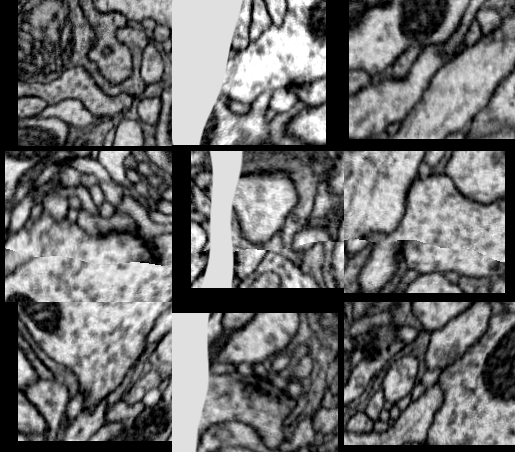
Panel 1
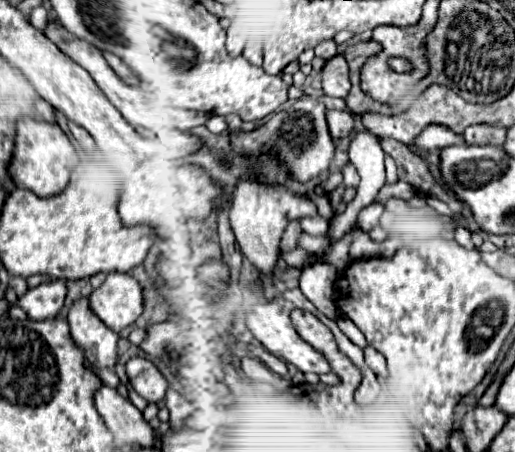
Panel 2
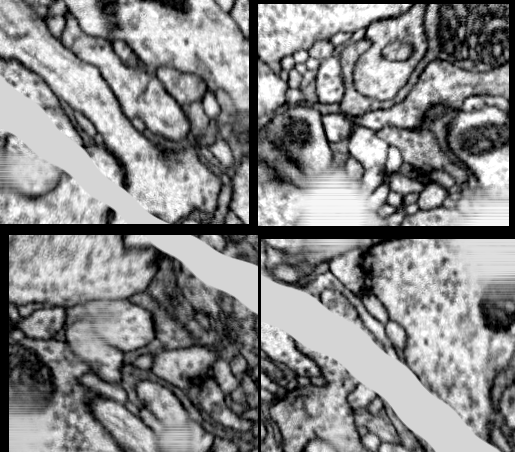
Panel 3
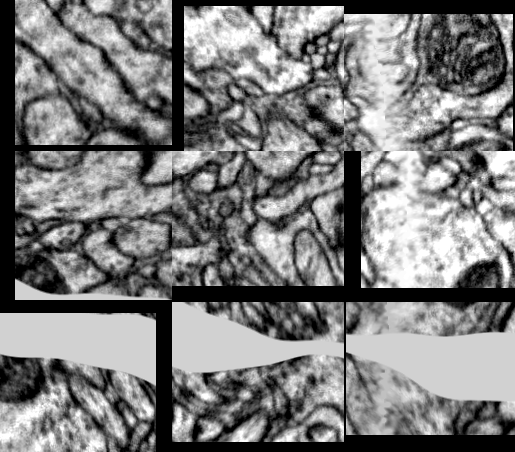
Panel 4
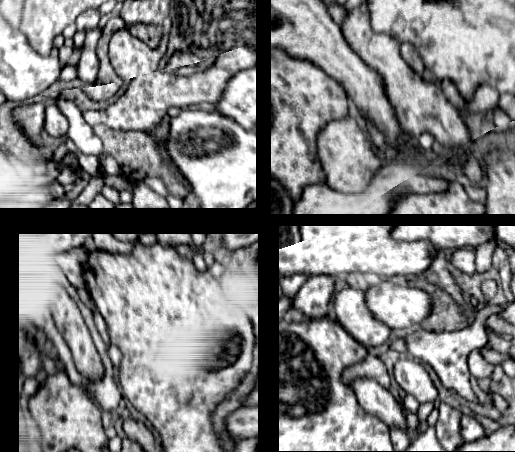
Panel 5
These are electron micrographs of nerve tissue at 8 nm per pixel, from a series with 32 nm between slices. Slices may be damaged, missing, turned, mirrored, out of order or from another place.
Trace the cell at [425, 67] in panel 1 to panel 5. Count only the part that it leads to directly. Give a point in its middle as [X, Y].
[415, 106]

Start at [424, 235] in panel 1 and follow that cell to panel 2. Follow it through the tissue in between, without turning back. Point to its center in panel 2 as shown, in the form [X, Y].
[78, 234]

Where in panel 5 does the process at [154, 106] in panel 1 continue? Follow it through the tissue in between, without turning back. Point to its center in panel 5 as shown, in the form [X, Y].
[54, 123]

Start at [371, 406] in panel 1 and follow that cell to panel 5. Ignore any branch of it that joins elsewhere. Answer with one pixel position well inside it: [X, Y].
[447, 427]

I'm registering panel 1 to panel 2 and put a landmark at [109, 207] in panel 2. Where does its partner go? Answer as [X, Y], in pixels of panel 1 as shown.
[411, 212]

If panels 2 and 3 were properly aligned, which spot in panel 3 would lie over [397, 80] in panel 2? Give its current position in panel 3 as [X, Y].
[393, 68]

